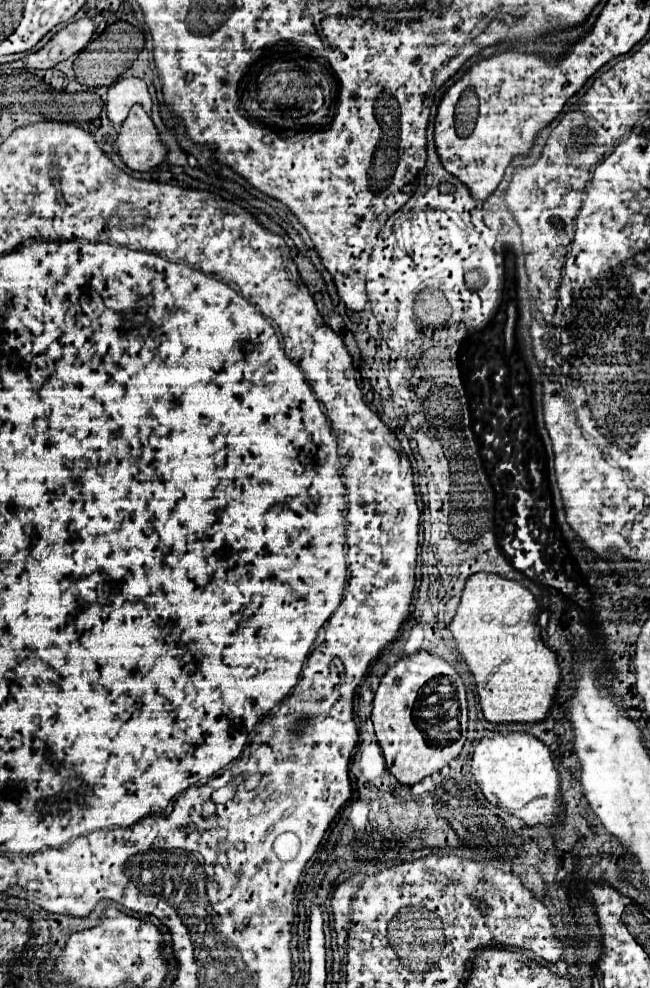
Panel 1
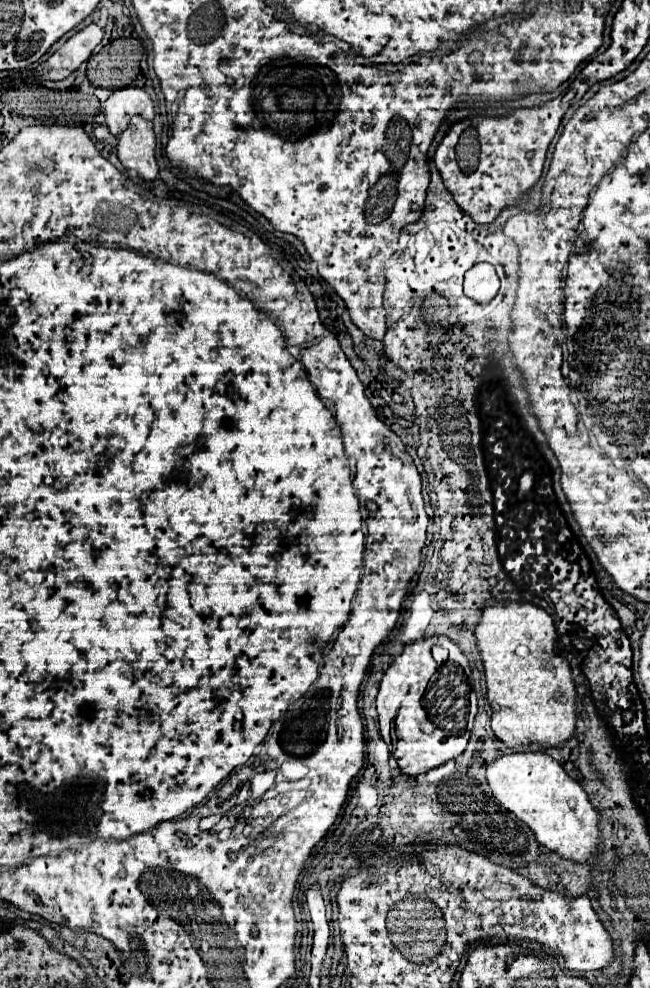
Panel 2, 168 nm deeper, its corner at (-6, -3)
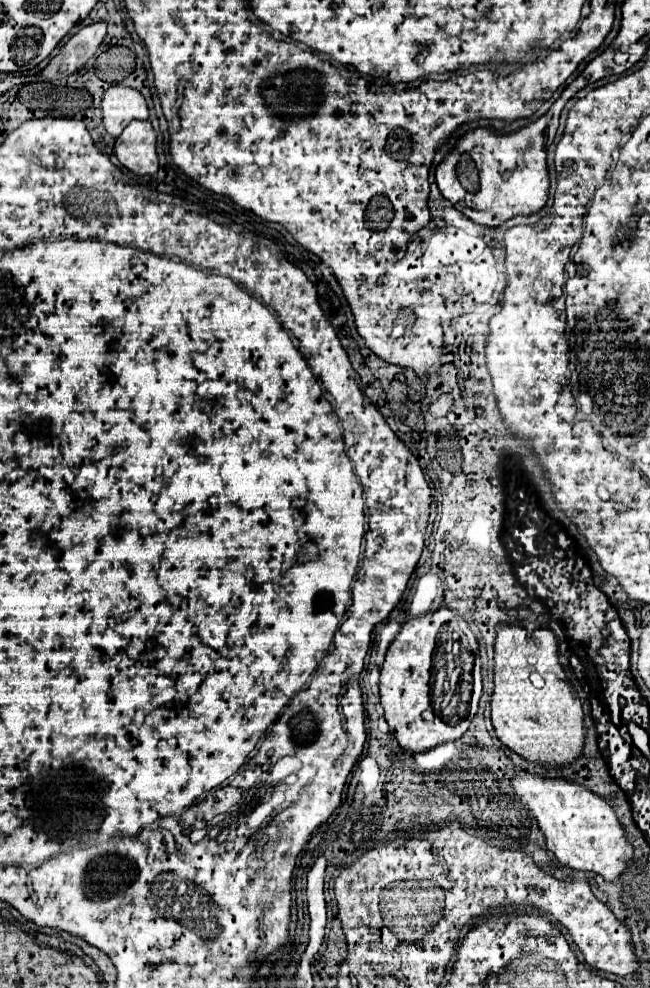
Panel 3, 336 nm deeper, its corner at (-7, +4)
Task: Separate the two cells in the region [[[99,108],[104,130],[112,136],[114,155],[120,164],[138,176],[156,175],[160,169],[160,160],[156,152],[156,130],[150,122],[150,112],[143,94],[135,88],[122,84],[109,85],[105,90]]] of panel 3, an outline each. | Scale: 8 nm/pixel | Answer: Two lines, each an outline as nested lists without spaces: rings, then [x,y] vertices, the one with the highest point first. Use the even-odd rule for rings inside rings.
[[[122,84],[109,85],[99,108],[104,130],[111,140],[116,140],[132,120],[150,119],[150,112],[143,94]]]
[[[135,119],[113,140],[114,155],[130,172],[138,176],[154,176],[161,163],[156,152],[156,141],[156,130],[150,119]]]

